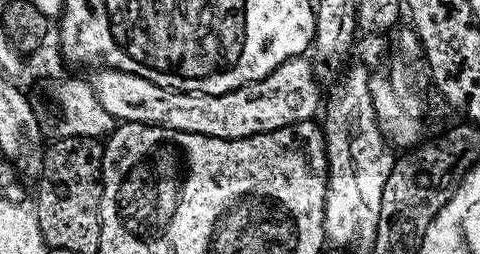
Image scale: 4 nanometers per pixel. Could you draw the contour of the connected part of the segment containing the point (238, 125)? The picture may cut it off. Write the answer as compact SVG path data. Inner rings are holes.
M306 56L290 57L281 63L272 73L265 75L260 81L250 81L239 89L221 95L205 95L204 93L178 93L176 89L166 89L157 83L149 83L149 79L141 79L132 73L122 73L120 69L100 68L95 77L93 92L101 107L116 122L136 121L146 125L164 125L177 131L200 133L210 137L252 137L258 133L268 133L286 125L296 126L301 121L312 120L320 112L319 85L315 82L317 69Z

